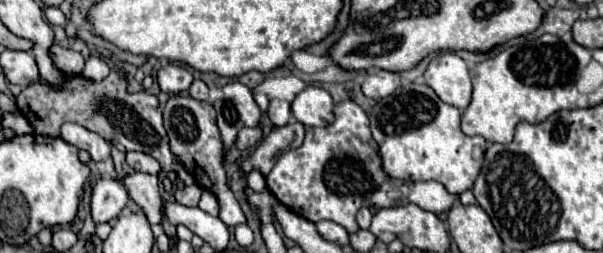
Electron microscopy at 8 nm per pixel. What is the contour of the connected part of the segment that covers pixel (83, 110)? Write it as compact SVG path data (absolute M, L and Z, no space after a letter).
M113 69L99 83L83 75L63 75L63 83L59 87L49 87L45 81L35 81L19 93L17 107L35 129L35 135L59 137L63 123L77 123L101 135L121 151L143 151L155 157L163 171L177 171L181 165L169 149L157 97L147 91L127 93L127 87L121 85L121 73L121 69Z

